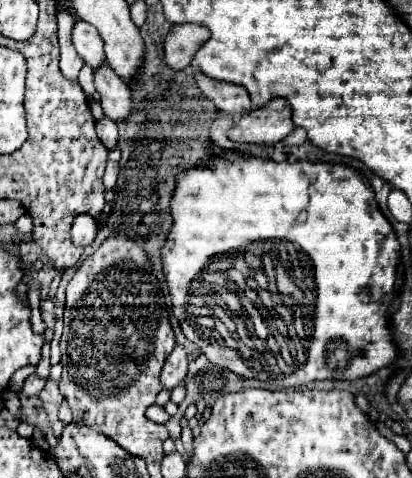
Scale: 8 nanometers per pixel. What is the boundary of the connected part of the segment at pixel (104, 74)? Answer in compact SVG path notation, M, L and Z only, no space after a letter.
M105 61L99 69L95 69L93 81L95 81L97 93L101 95L103 111L105 111L105 115L107 115L109 119L121 121L121 117L129 115L129 111L131 111L129 87L127 87L127 83L109 67L107 61Z

